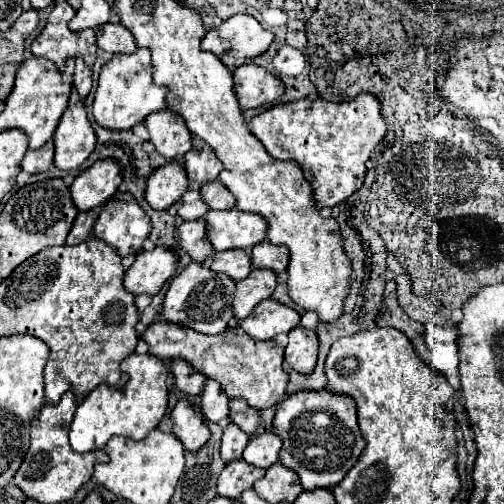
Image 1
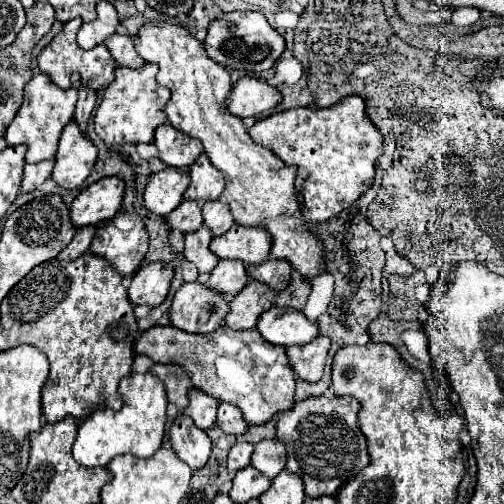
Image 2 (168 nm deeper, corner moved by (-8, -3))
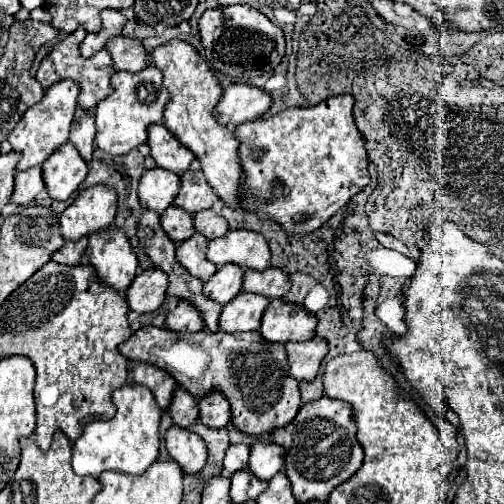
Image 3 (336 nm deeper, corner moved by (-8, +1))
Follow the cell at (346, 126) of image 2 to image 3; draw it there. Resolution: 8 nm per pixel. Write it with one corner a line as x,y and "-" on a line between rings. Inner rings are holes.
336,95
324,99
314,107
292,107
276,113
274,117
262,117
238,125
234,129
234,137
240,141
238,157
244,173
238,199
240,209
270,217
288,235
302,235
322,227
340,207
344,207
358,191
362,191
370,181
368,157
364,149
364,139
354,123
352,107
354,107
352,95
-
274,181
278,181
284,191
280,197
270,201

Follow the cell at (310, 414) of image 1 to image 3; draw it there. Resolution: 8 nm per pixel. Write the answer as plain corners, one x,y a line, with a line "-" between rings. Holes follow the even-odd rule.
322,397
300,407
292,425
272,431
274,443
286,451
284,473
292,483
292,495
298,503
326,501
334,487
348,481
362,465
364,453
356,441
356,423
352,407
346,401

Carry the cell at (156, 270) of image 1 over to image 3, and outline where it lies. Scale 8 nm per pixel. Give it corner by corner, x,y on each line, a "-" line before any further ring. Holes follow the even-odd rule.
160,269
142,271
128,287
126,293
128,307
136,313
156,311
166,297
166,287
168,287
168,279
164,277
164,273
160,273

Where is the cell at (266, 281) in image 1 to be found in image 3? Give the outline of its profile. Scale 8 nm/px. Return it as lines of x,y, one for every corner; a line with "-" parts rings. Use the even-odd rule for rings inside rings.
240,293
228,305
222,307
220,331
238,333
238,331
256,331
262,319
262,313
270,301
256,297
256,293

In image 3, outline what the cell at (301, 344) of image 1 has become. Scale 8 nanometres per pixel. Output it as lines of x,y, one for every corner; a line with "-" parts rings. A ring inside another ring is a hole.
314,337
304,343
286,343
290,375
296,381
312,381
320,369
324,355
328,353
328,345
324,339

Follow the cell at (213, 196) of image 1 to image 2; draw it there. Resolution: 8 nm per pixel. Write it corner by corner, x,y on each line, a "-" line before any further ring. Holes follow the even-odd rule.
220,199
202,203
202,217
204,217
204,225
212,229
214,237
226,233
234,225
234,217
230,213
230,207

